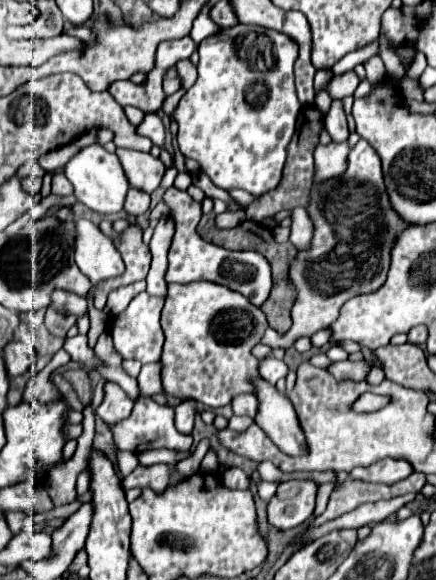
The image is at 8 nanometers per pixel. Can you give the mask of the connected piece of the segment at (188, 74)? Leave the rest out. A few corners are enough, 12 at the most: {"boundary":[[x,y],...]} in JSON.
{"boundary":[[188,59],[180,61],[178,75],[182,87],[190,89],[196,81],[196,67]]}

